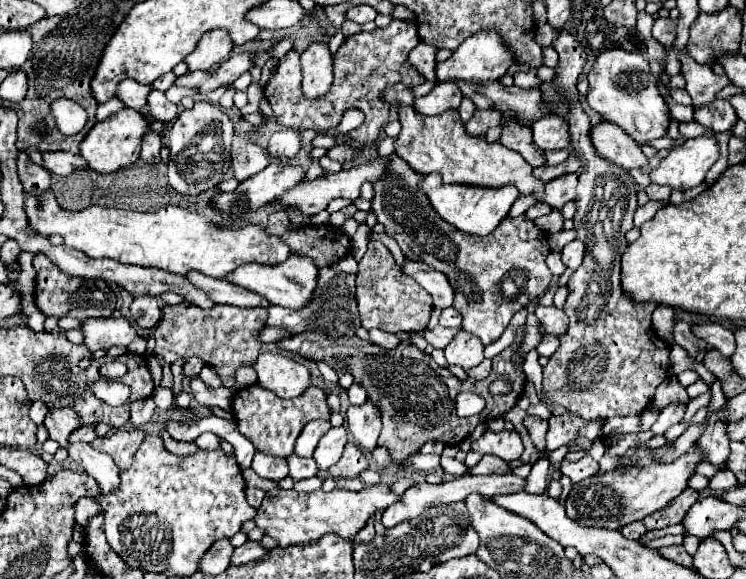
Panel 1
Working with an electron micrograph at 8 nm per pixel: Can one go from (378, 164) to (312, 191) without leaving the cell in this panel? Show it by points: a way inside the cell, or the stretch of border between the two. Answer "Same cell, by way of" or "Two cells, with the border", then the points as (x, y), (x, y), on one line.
Same cell, by way of (347, 183)

